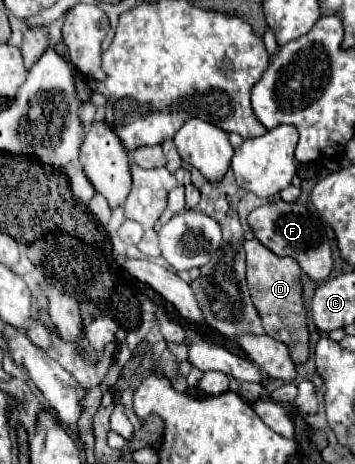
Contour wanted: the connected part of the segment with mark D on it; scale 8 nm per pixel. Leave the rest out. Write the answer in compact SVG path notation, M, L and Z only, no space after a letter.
M257 239L245 241L243 247L247 251L247 287L251 291L253 305L259 311L265 333L273 335L275 339L281 339L289 347L295 365L303 365L309 357L309 331L303 309L305 305L299 263L291 257L273 255Z

